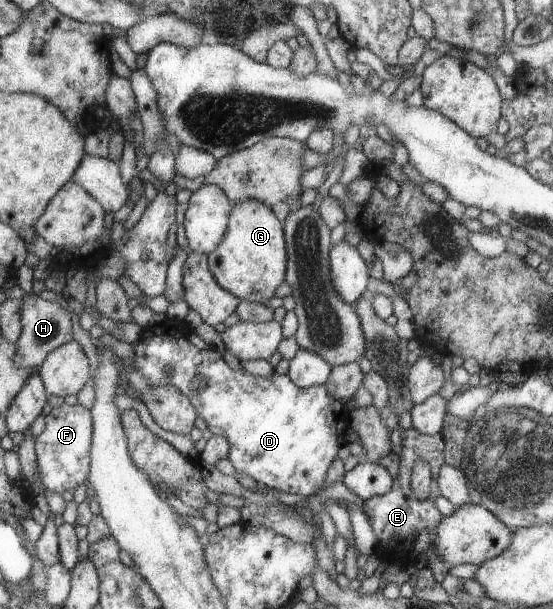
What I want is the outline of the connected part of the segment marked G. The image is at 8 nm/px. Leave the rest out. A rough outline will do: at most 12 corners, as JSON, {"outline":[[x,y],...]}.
{"outline":[[238,202],[208,254],[219,286],[264,304],[286,279],[283,225]]}

